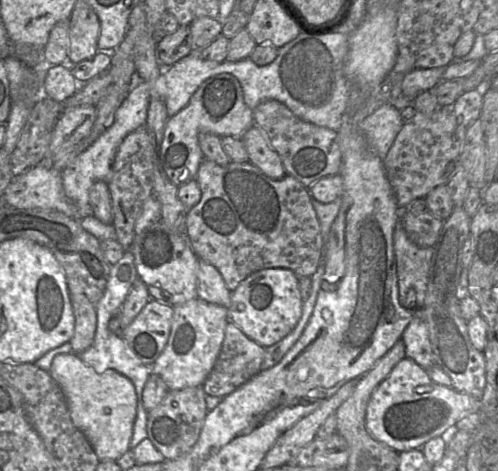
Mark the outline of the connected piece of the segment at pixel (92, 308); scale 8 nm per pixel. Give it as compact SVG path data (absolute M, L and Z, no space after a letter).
M70 294L75 317L74 334L69 341L73 353L79 355L88 349L96 333L96 305L92 304L82 294Z

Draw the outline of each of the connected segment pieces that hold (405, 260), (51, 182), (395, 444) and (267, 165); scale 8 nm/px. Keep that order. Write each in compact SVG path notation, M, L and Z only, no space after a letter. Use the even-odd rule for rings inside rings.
M401 217L397 221L393 234L393 248L396 260L396 271L399 286L399 302L403 306L407 292L410 289L416 292L416 308L422 308L427 291L430 260L433 255L433 246L419 247L413 243L407 236L401 222Z
M40 164L18 175L12 175L2 197L15 208L41 208L59 211L77 218L76 204L65 194L62 171L50 164Z
M405 357L394 366L390 374L379 384L379 386L372 393L370 400L368 402L368 405L367 405L367 409L366 409L366 428L376 440L386 444L387 446L396 450L398 453L403 452L403 451L413 450L413 449L421 449L423 445L427 443L429 440L435 437L442 436L445 432L449 434L452 430L455 429L455 424L457 423L457 421L464 415L472 413L472 412L479 412L481 408L481 403L482 403L482 399L477 399L470 395L458 392L452 387L445 387L445 386L435 383L429 377L428 372L424 368L419 366L412 359ZM426 385L432 387L431 391L427 393L422 393L422 394L418 394L415 391L415 388L417 386L426 386Z
M253 125L241 140L248 154L248 161L263 173L273 179L280 179L286 174L280 156L257 125Z

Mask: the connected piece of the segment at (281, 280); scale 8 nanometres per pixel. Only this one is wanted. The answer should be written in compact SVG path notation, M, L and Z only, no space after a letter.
M266 268L246 277L231 292L229 320L264 348L282 340L298 323L303 308L298 276L288 268Z

